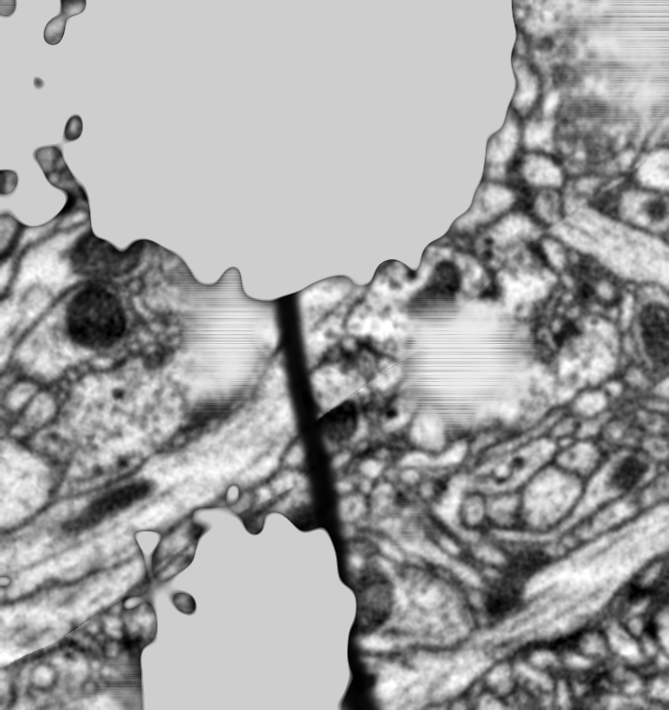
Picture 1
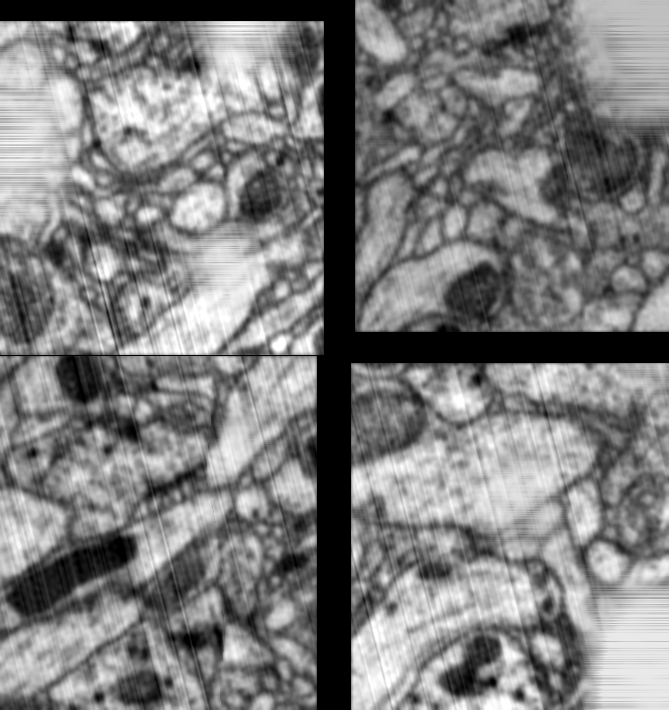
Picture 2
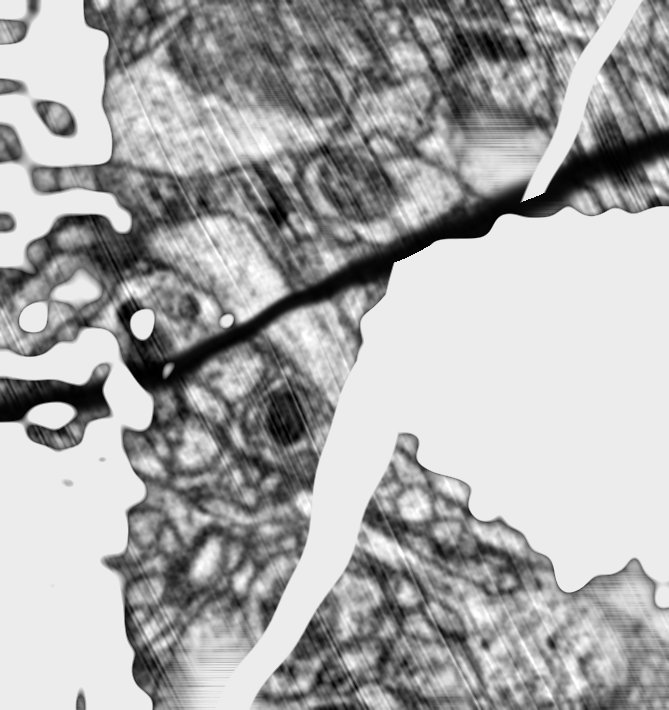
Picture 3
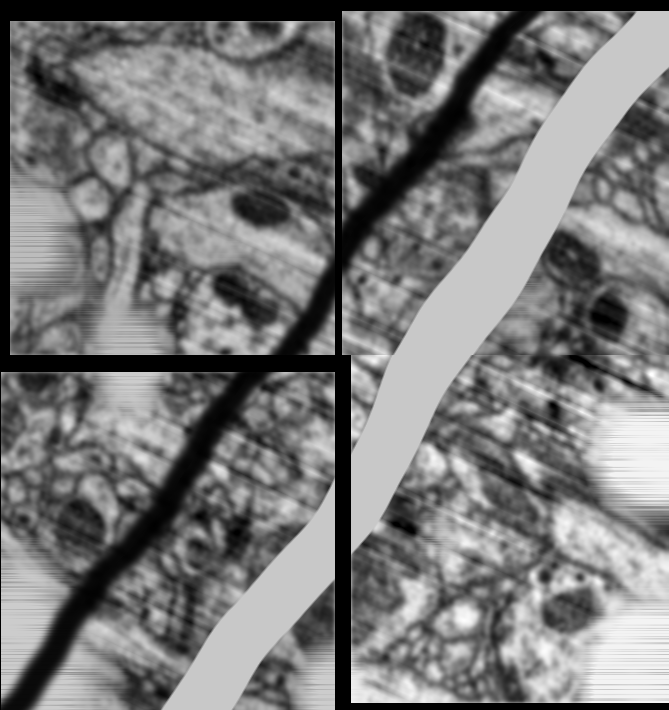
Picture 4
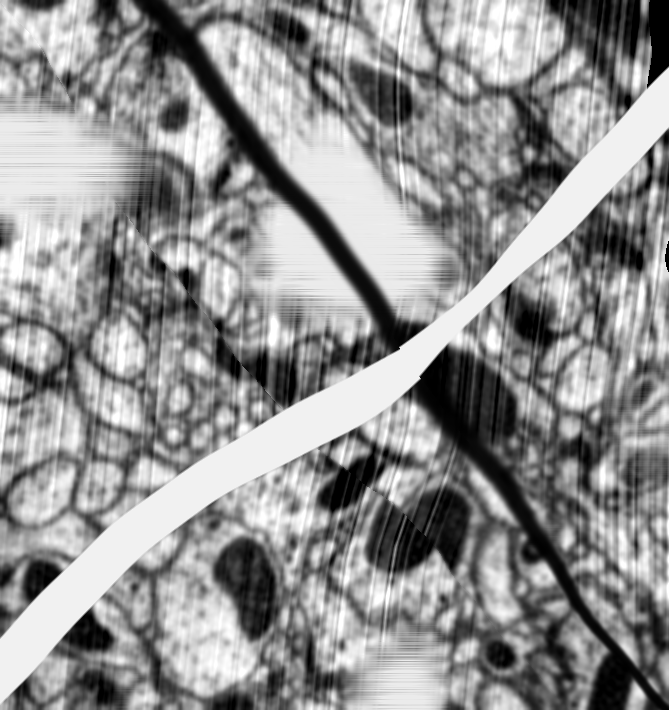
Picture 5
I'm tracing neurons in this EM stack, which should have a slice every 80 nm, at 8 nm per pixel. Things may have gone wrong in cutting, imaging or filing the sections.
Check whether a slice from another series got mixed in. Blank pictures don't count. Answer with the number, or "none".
5

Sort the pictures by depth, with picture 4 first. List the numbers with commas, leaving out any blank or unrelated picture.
4, 2, 1, 3

